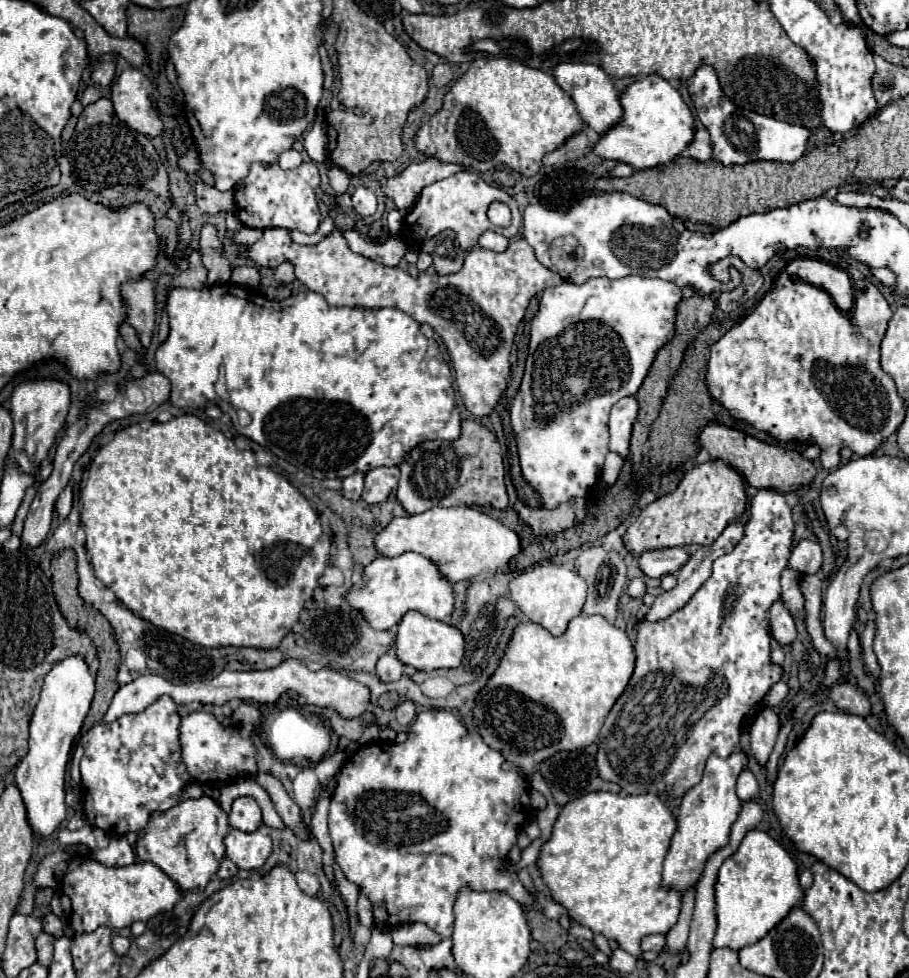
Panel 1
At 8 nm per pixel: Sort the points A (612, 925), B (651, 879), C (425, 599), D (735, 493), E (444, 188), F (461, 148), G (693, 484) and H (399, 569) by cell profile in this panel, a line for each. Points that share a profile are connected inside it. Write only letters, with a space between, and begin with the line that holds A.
A B
C H
D G
E
F

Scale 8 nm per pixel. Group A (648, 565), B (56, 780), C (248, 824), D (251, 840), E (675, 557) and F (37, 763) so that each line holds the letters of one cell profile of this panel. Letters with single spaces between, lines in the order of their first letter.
A E
B F
C
D

